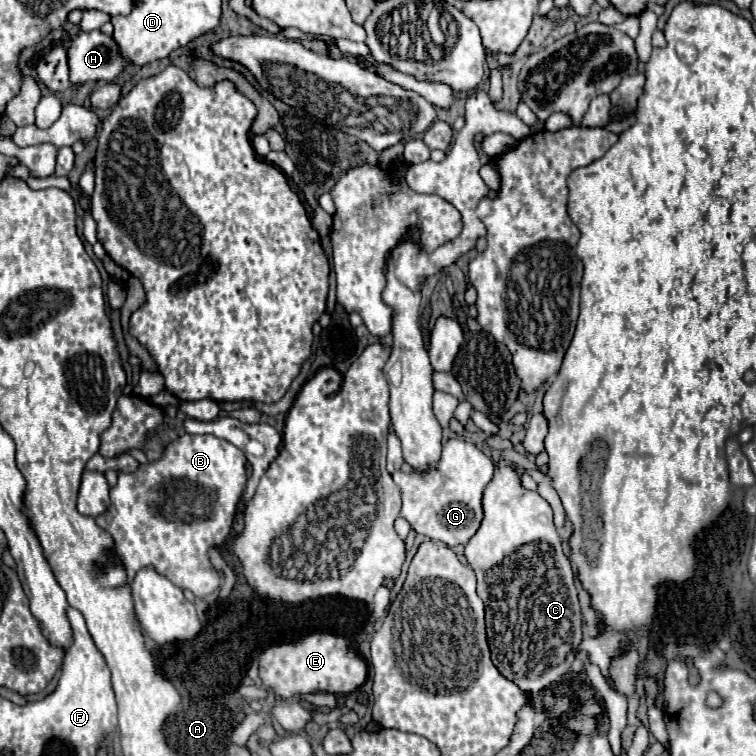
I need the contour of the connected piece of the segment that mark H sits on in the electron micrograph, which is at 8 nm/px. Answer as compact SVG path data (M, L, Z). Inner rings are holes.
M102 31L78 33L68 45L68 65L72 85L88 81L114 81L128 65L116 41Z

